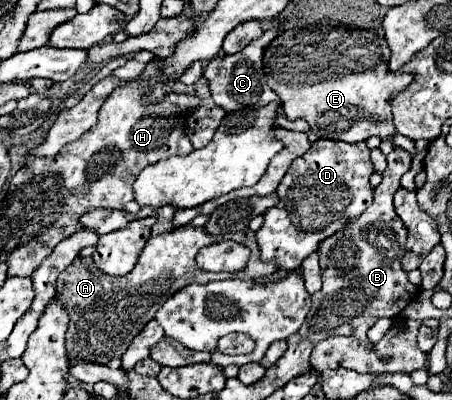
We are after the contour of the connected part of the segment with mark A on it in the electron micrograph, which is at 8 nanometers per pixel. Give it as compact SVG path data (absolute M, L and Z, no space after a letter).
M190 225L150 237L136 267L124 277L110 277L102 273L90 257L76 257L72 265L60 273L56 289L56 297L64 301L70 313L70 325L66 331L68 363L74 359L108 363L110 359L122 357L130 341L150 319L154 319L156 311L170 295L190 283L206 283L206 271L196 267L194 257L202 247L219 240L220 235L202 233L202 229Z

